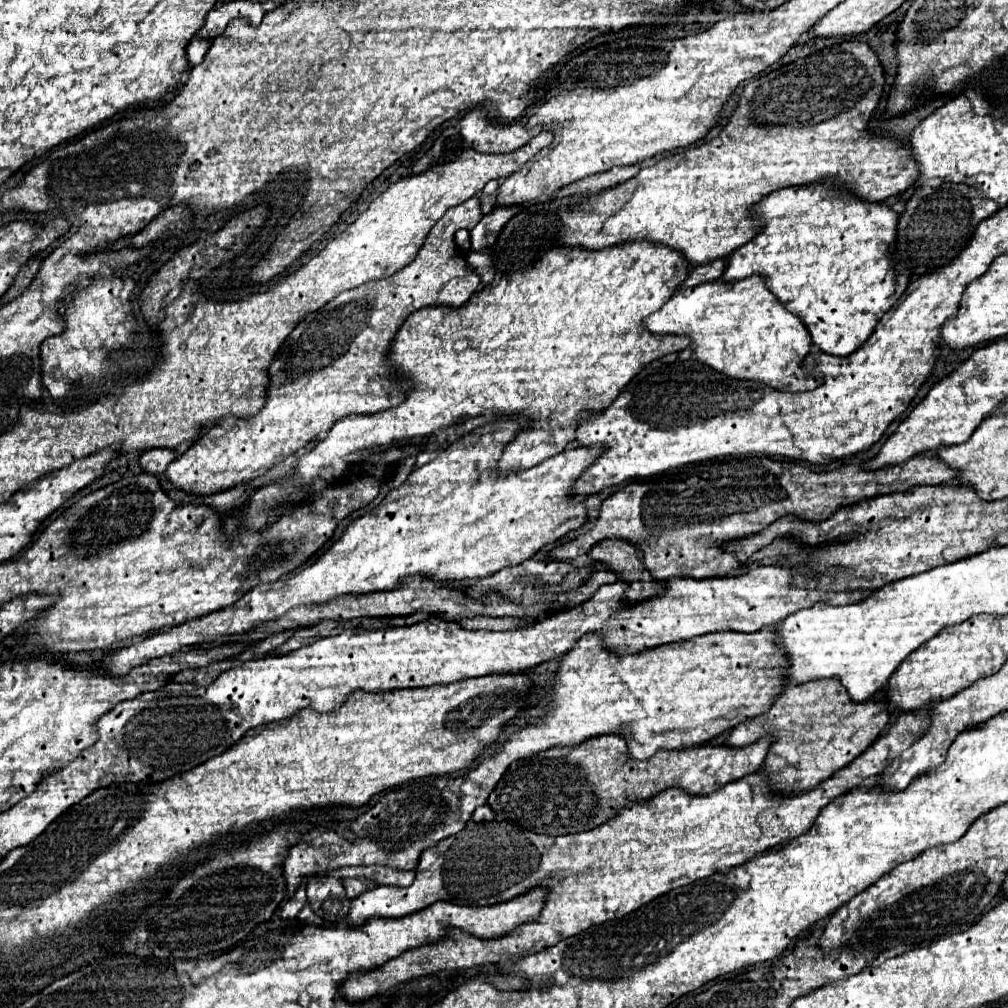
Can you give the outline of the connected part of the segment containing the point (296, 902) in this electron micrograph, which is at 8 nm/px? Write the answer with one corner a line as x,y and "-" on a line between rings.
307,877
302,880
299,888
292,898
290,898
281,909
281,917
283,919
294,919
299,911
307,904
306,898

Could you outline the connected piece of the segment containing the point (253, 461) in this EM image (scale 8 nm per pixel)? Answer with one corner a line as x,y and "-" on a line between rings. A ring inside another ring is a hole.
472,197
466,203
448,209
444,217
434,223
412,263
408,263
404,269
386,279
368,281
358,289
340,293
322,309
310,313
304,321
300,321
270,363
266,405
260,409
260,413
250,419
222,419
220,425
214,425
184,455
176,457
168,465
166,479
186,495
208,497
214,493
222,493
264,475
274,465
282,463
288,455
304,449
320,433
328,433
332,425
346,415
378,413
396,407
400,399
404,399
406,389
402,383
394,383
394,379
390,379
390,369
386,367
384,359
386,349
390,347
390,341
394,339
396,331
402,327
406,317
414,311
420,311
422,307
462,307
466,305
466,301
470,301
470,297
478,289
480,279
466,265
466,257
462,255
462,251
456,249
454,233
458,229
474,229
480,219
482,211
478,197

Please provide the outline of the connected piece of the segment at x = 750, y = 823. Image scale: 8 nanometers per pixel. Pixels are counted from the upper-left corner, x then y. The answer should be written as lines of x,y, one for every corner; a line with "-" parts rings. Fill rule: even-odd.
928,707
902,713
898,721
848,767
840,769
812,791
794,797
770,795
764,775
752,773
710,795
690,795
680,789
666,789
650,801
628,803
616,817
600,827
574,835
538,835
514,827
508,821
468,821
458,835
442,839
442,843
422,853
416,867
416,879
410,887
374,887
352,899
348,927
360,929
372,917
406,917
436,901
444,901
444,895
450,903
478,907
510,901
534,887
542,887
548,893
540,917
526,921
518,925
516,931
496,939
478,939
454,927
446,929
446,935
438,943
404,951
386,961
386,965
366,973
348,973
344,983
340,983
340,991
348,1003
362,1003
420,975
502,965
538,953
592,925
620,919
676,887
742,865
756,853
802,835
806,827
814,823
822,807
860,783
880,775
894,757
926,731
928,725

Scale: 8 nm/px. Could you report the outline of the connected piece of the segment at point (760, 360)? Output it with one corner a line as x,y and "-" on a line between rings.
758,275
736,283
712,281
678,289
662,309
644,319
644,329
656,335
690,337
692,353
700,363
722,375
764,383
776,391
810,391
822,381
804,375
800,365
812,339
804,323
786,311

